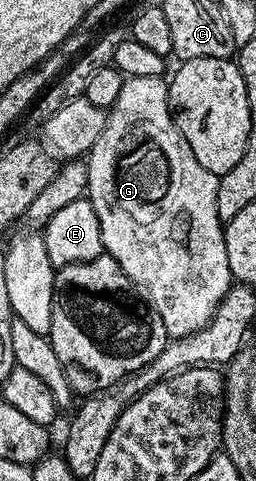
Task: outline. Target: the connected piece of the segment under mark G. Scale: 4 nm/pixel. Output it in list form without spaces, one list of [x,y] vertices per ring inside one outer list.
[[[163,77],[124,78],[121,97],[117,97],[117,101],[107,111],[105,129],[101,129],[101,137],[97,137],[97,141],[92,145],[85,159],[89,173],[86,198],[91,200],[93,209],[97,209],[97,221],[101,221],[101,241],[104,252],[115,258],[117,265],[121,265],[124,273],[142,292],[151,308],[161,317],[168,336],[171,339],[186,339],[188,335],[197,333],[205,327],[213,318],[216,309],[222,305],[223,298],[233,285],[233,280],[229,269],[229,253],[225,253],[224,224],[220,223],[217,213],[218,178],[213,173],[209,173],[209,169],[202,167],[197,157],[193,157],[193,149],[189,149],[189,141],[185,141],[182,133],[177,129],[175,119],[171,115],[171,102],[167,100],[168,86],[168,80]]]

